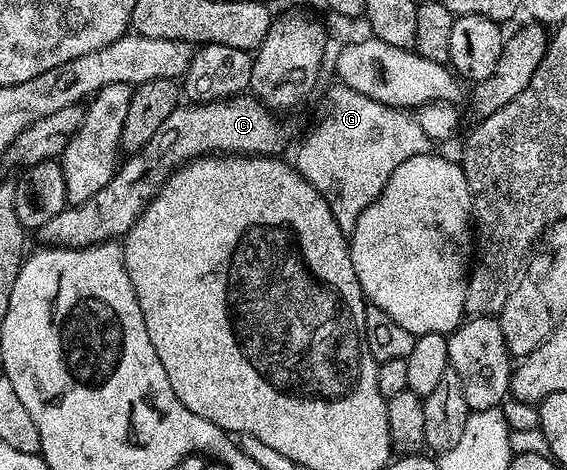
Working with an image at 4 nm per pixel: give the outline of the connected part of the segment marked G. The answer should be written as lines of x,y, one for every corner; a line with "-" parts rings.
341,82
327,92
327,113
315,124
315,129
303,140
293,159
294,167
329,202
337,226
350,234
357,218
385,190
385,182
393,178
393,170
401,162
429,152
429,141
414,111
385,106
365,94
357,94

